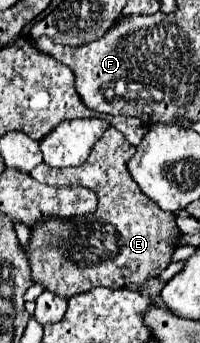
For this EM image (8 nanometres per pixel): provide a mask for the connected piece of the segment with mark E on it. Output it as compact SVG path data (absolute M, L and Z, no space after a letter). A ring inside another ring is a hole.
M109 126L81 166L49 168L47 164L39 164L31 170L31 176L41 184L85 186L99 198L95 214L87 214L87 218L43 222L43 226L31 230L31 246L25 248L25 252L31 262L33 282L43 284L49 292L69 300L75 294L99 286L123 288L127 284L151 280L169 266L169 258L177 248L171 246L171 238L177 238L175 214L167 214L155 206L155 202L139 190L131 174L127 174L125 166L133 150L135 148L123 134Z

